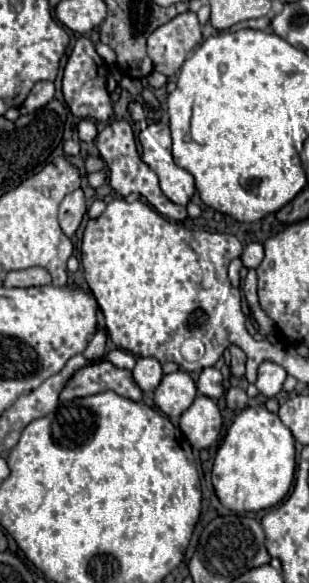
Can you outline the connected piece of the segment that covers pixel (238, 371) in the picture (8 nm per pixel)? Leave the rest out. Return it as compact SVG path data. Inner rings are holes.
M230 345L232 353L232 373L236 377L244 377L244 365L246 365L246 353L238 345Z

